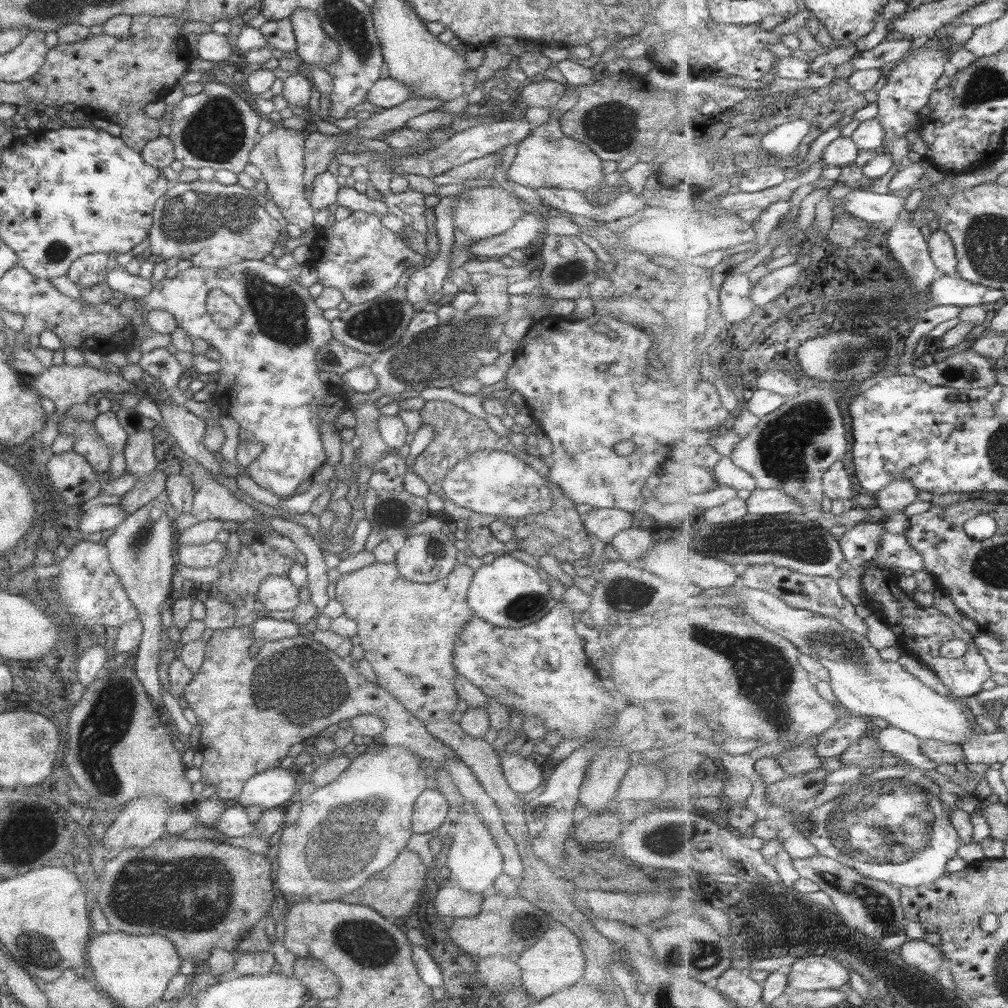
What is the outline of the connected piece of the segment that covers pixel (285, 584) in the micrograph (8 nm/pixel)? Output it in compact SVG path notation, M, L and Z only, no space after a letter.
M268 576L259 583L258 591L255 596L265 607L264 610L293 610L299 604L298 588L295 587L286 576Z

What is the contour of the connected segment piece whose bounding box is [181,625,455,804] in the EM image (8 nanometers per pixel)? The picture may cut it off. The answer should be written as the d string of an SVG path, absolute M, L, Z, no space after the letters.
M247 625L213 630L209 641L204 644L201 666L189 684L185 685L181 698L193 711L199 724L197 749L203 756L199 781L203 785L215 786L214 796L228 804L234 802L242 784L250 776L277 767L290 746L299 744L309 736L320 736L331 724L363 714L372 714L382 720L382 745L401 746L415 756L439 763L440 766L447 759L455 757L440 740L425 730L421 720L409 714L409 710L405 710L391 694L376 683L365 681L351 667L348 659L341 659L308 634L256 644Z

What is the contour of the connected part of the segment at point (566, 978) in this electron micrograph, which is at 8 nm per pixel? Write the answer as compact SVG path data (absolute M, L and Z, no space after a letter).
M552 921L548 930L543 932L531 948L516 956L516 963L520 968L520 990L527 992L530 1002L535 1002L581 980L585 959L575 934L559 922Z

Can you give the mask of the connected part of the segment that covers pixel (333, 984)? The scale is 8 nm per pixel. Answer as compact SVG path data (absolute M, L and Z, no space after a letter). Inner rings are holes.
M296 957L292 964L292 974L307 989L307 995L318 1002L334 998L339 990L335 975L318 960Z

